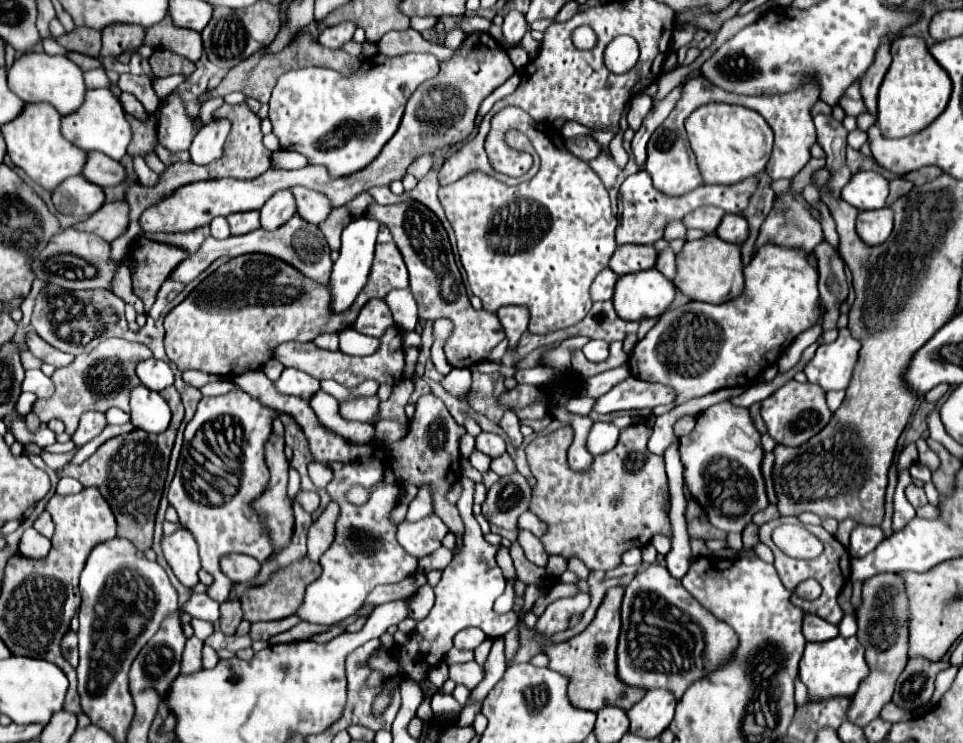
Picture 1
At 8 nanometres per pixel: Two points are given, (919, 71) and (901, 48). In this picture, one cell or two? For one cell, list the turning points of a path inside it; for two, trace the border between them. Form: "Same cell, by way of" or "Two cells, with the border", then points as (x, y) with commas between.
Same cell, by way of (916, 74)

